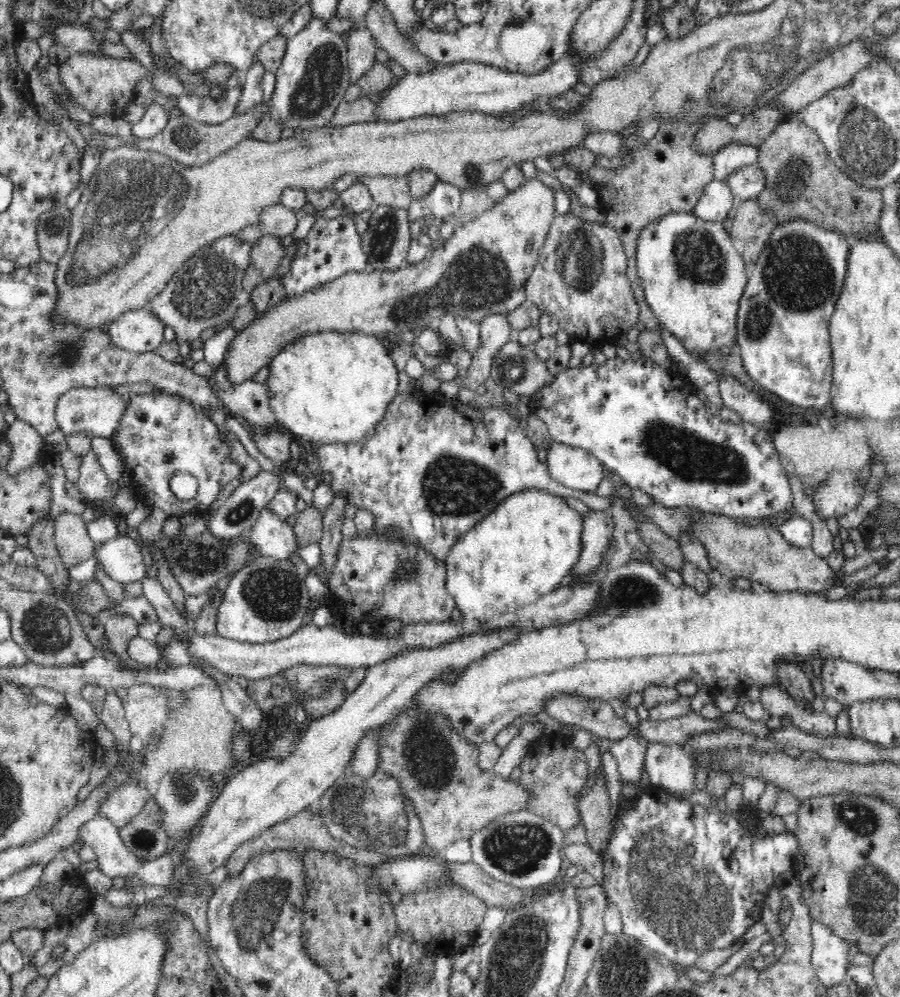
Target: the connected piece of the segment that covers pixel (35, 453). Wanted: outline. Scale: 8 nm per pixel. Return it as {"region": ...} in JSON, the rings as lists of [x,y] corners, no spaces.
{"region":[[[16,419],[9,425],[9,430],[5,436],[12,446],[13,454],[11,462],[7,466],[9,474],[16,474],[18,470],[28,469],[37,464],[45,442],[34,427]]]}

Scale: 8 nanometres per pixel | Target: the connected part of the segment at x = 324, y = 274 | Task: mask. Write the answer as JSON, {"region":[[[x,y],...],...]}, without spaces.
{"region":[[[318,216],[305,238],[300,241],[292,257],[290,270],[282,278],[285,296],[300,296],[320,284],[328,284],[346,272],[362,272],[368,267],[367,254],[361,245],[361,236],[356,229],[354,216],[336,218]]]}

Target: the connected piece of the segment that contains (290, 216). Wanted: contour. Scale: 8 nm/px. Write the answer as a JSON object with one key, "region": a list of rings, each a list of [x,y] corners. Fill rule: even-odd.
{"region":[[[280,202],[266,206],[256,223],[261,225],[263,234],[284,237],[293,234],[297,224],[296,215],[297,212]]]}

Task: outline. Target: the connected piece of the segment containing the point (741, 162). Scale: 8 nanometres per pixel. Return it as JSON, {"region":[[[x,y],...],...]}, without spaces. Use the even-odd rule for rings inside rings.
{"region":[[[730,142],[716,152],[713,157],[714,178],[718,182],[726,183],[728,176],[744,166],[757,164],[758,147]]]}

